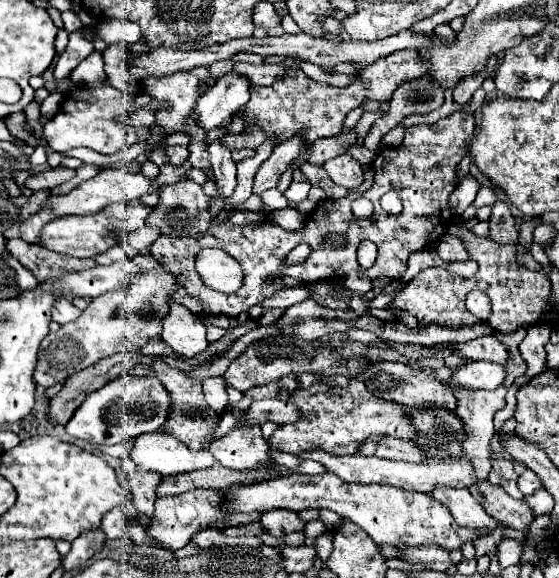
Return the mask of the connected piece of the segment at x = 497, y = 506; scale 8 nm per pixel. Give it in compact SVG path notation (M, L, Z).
M488 480L470 486L470 494L478 500L478 504L486 510L486 514L490 514L494 520L510 528L528 532L528 526L534 520L534 516L524 500L510 498L500 486L490 484Z

